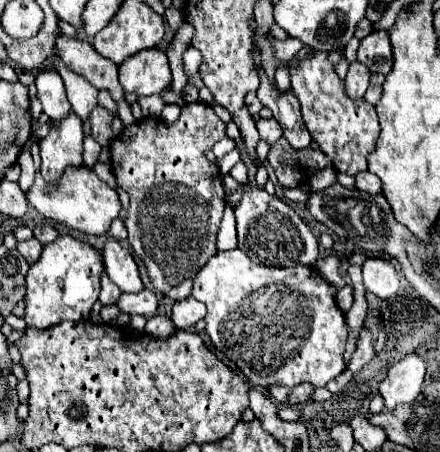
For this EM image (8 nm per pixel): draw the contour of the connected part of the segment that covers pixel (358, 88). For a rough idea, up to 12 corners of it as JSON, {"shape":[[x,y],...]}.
{"shape":[[361,61],[349,65],[347,95],[363,97],[371,77]]}

